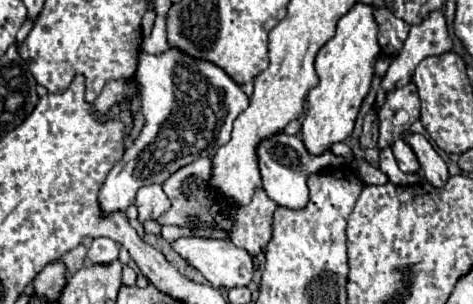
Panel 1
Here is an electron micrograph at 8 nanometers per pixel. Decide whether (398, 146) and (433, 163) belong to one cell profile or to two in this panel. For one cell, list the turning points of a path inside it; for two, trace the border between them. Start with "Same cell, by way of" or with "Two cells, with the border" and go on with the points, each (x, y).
Two cells, with the border (403, 138), (405, 139), (405, 142), (411, 147), (411, 150), (413, 150), (414, 155), (417, 157), (418, 163), (420, 164), (421, 173)

